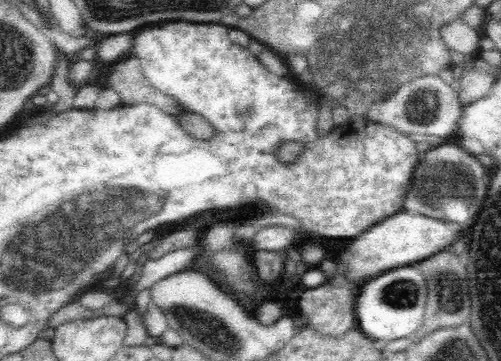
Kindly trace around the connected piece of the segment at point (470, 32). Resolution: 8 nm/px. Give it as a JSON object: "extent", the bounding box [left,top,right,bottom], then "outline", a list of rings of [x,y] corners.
{"extent":[440,19,481,56],"outline":[[[460,19],[453,20],[452,23],[440,27],[440,38],[450,50],[463,55],[473,53],[478,56],[481,51],[479,48],[481,39],[479,33]]]}

